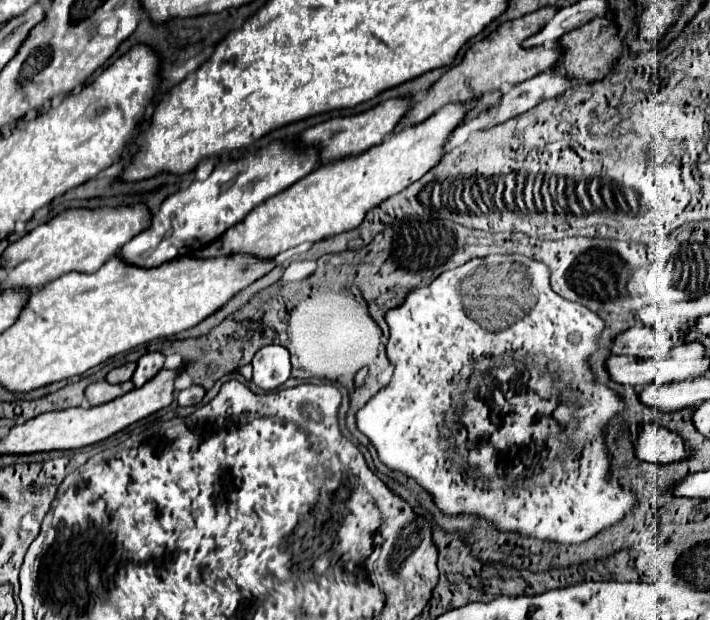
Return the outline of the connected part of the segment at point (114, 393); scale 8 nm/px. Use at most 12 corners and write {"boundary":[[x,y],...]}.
{"boundary":[[92,382],[84,394],[92,406],[106,404],[134,388],[132,382]]}

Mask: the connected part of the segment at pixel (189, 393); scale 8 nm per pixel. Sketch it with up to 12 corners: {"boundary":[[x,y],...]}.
{"boundary":[[192,384],[180,392],[180,406],[200,404],[204,394],[204,386]]}

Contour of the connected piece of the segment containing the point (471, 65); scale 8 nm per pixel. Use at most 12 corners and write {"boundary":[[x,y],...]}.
{"boundary":[[558,8],[504,22],[414,104],[422,122],[448,102],[550,70],[562,46],[524,48]]}

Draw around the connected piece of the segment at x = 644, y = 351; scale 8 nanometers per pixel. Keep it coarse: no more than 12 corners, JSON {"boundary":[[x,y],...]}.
{"boundary":[[638,326],[612,342],[612,354],[652,358],[654,330]]}

